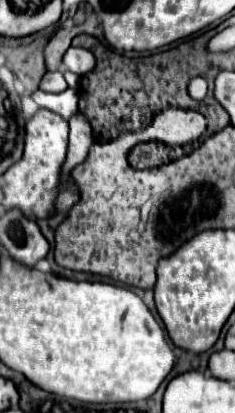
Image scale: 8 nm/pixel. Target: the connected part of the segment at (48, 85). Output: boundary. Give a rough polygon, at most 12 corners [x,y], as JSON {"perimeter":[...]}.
{"perimeter":[[47,72],[41,90],[59,94],[67,88],[61,72]]}

